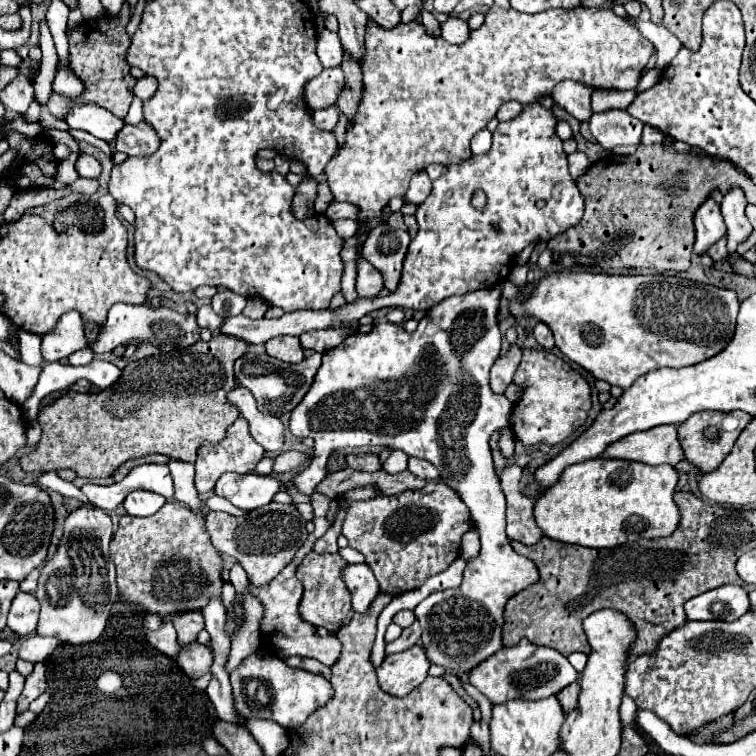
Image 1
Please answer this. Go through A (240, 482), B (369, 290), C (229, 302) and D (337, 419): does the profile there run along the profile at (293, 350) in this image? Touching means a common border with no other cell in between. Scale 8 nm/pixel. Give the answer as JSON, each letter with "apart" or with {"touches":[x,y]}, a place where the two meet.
{"A":"apart","B":"apart","C":"apart","D":"apart"}

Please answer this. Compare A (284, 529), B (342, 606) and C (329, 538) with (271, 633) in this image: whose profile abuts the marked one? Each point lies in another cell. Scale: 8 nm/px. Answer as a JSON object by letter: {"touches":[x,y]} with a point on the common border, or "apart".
{"A":{"touches":[283,568]},"B":{"touches":[302,593]},"C":{"touches":[320,537]}}

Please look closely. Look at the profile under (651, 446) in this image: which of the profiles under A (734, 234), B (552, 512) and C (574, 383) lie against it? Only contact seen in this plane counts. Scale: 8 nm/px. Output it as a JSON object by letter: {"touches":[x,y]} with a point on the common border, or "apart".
{"A":"apart","B":{"touches":[637,461]},"C":"apart"}

